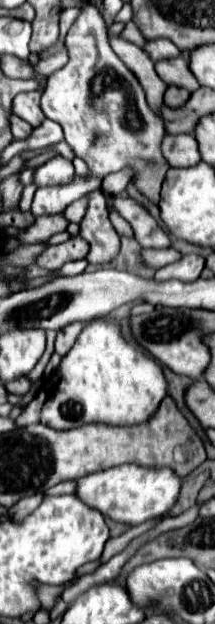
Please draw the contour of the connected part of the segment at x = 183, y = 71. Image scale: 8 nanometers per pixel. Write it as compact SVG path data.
M175 57L175 59L161 59L155 63L157 75L161 77L161 81L165 81L167 85L179 85L185 87L189 93L193 93L195 89L199 89L197 79L193 77L193 73L189 71L189 63L183 57Z

